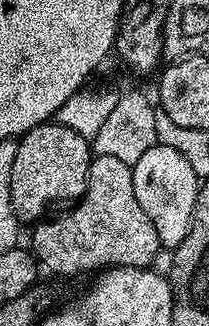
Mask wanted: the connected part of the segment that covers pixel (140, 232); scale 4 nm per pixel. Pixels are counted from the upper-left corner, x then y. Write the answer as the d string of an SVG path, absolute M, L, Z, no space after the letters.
M103 154L91 157L86 191L70 208L67 214L62 214L51 222L39 221L31 229L35 230L30 234L28 246L43 271L51 270L54 274L86 274L89 270L102 272L107 268L124 266L146 268L153 263L150 261L157 256L158 250L160 251L156 228L152 228L152 220L148 220L144 208L140 208L140 200L136 200L136 192L132 188L131 163Z

